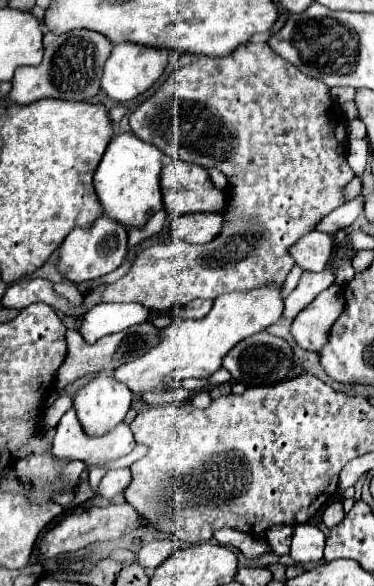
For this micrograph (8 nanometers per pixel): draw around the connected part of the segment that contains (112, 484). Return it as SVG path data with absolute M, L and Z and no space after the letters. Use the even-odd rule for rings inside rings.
M115 468L109 470L99 482L99 494L111 500L115 494L123 492L131 484L131 470L129 468Z

